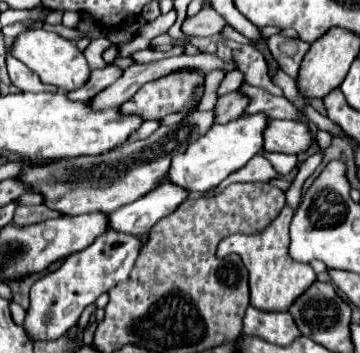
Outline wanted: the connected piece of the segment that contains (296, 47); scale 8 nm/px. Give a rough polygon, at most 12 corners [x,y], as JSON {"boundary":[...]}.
{"boundary":[[277,36],[269,38],[279,68],[297,78],[309,44]]}

